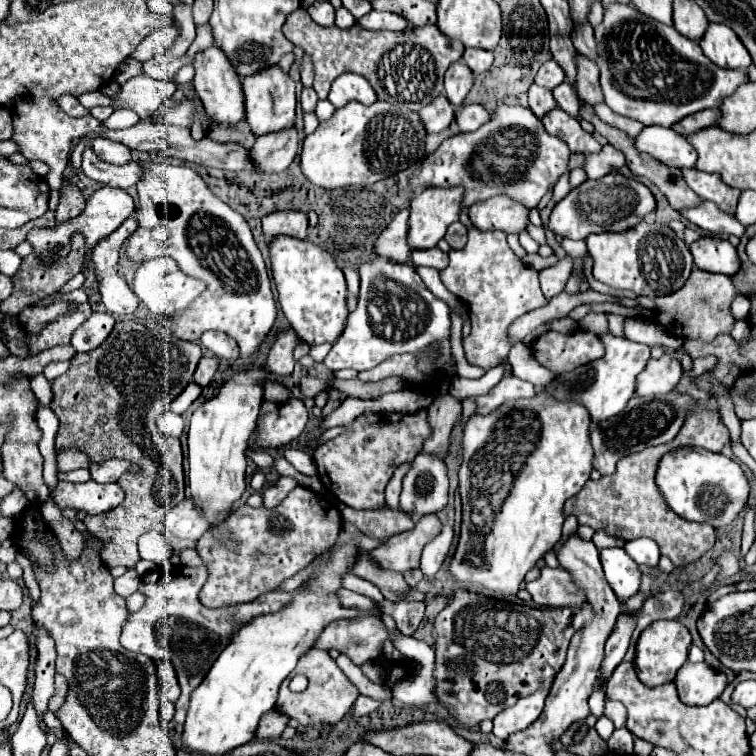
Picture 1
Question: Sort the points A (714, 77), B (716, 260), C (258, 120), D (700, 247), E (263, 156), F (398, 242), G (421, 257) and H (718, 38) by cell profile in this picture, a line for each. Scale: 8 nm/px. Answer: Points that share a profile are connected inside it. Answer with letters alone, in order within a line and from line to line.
A
B D
C
E
F
G
H

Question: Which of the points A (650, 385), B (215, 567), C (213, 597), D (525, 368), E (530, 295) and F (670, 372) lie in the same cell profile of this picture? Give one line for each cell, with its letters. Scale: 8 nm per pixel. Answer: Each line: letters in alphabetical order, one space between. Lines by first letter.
A F
B C
D
E

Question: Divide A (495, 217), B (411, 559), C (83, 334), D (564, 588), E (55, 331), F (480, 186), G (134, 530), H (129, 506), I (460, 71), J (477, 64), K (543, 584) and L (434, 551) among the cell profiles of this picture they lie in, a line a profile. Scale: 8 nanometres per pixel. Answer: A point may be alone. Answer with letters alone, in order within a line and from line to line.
A
B
C
D K
E
F
G H
I
J
L

